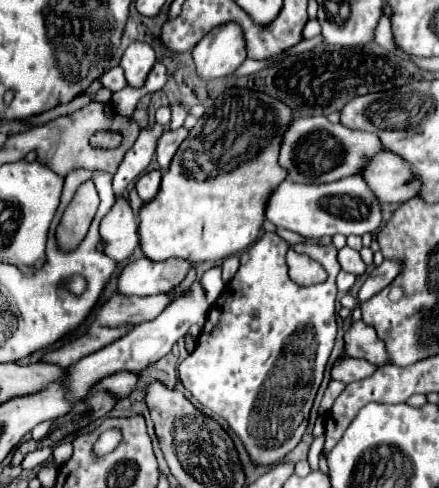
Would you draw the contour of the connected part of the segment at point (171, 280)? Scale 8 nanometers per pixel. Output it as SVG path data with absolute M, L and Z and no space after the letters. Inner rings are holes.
M137 259L127 263L119 273L117 291L121 295L137 295L137 297L167 293L183 281L189 267L191 265L183 259L167 259L163 263Z

